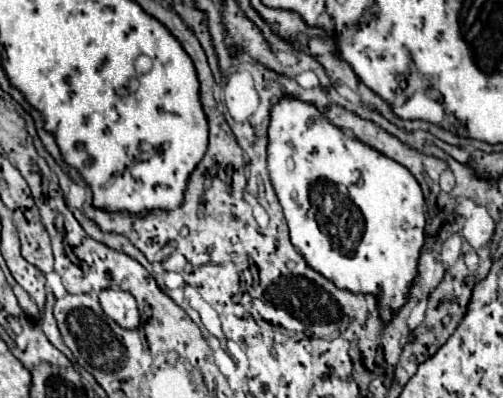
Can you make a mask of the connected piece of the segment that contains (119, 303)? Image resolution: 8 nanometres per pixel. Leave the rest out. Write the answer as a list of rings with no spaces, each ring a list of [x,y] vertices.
[[[104,289],[100,291],[100,305],[104,313],[114,319],[124,329],[138,329],[140,313],[136,307],[136,299],[120,289]]]

